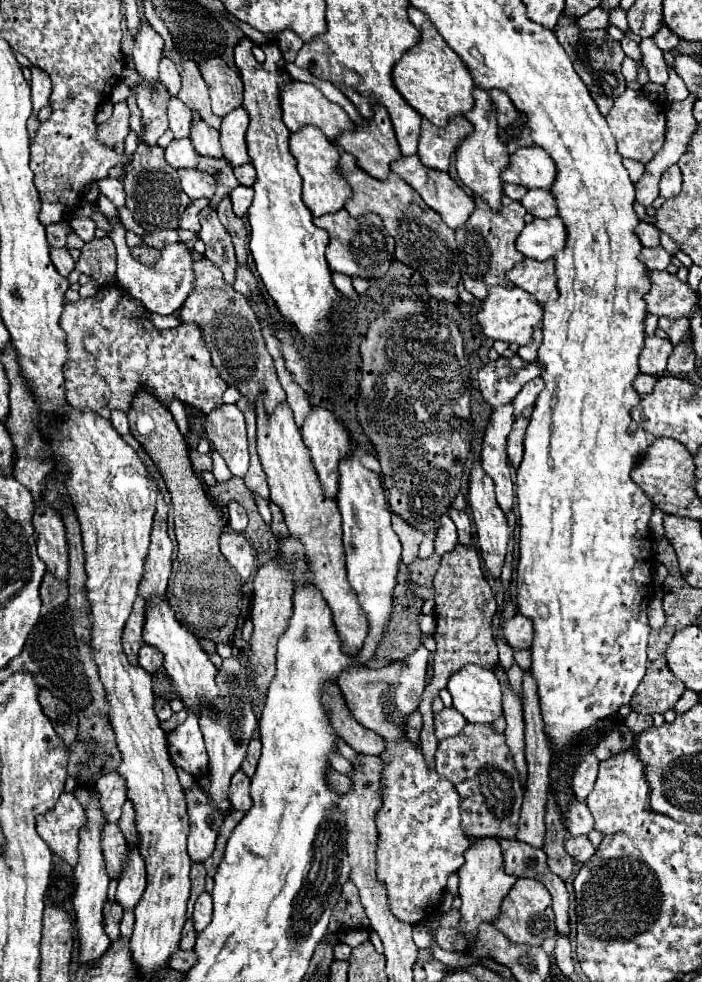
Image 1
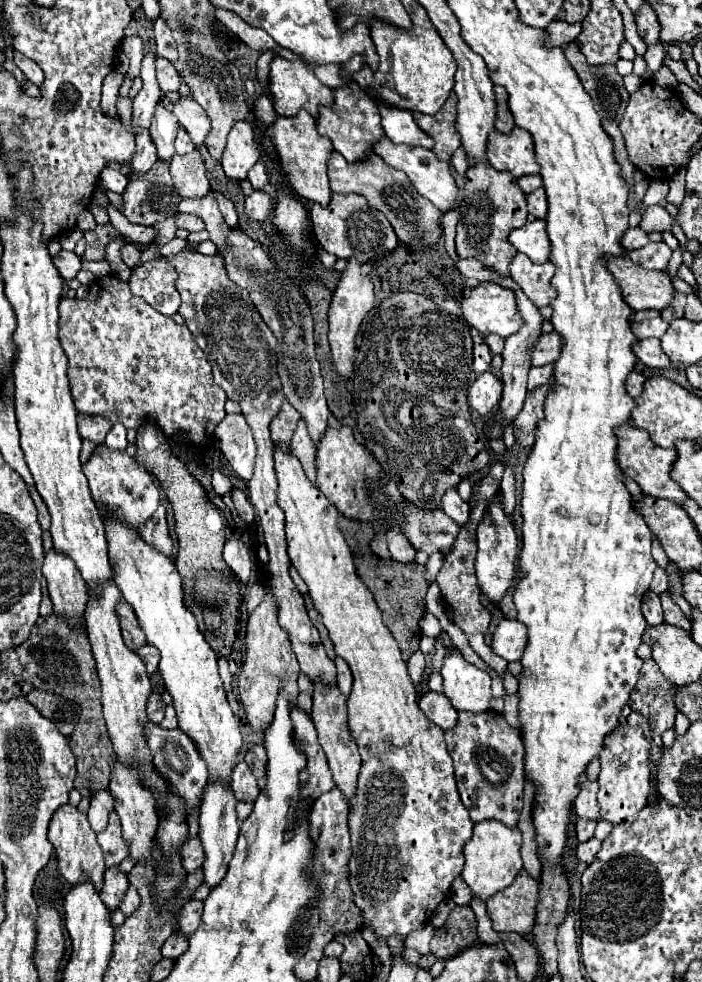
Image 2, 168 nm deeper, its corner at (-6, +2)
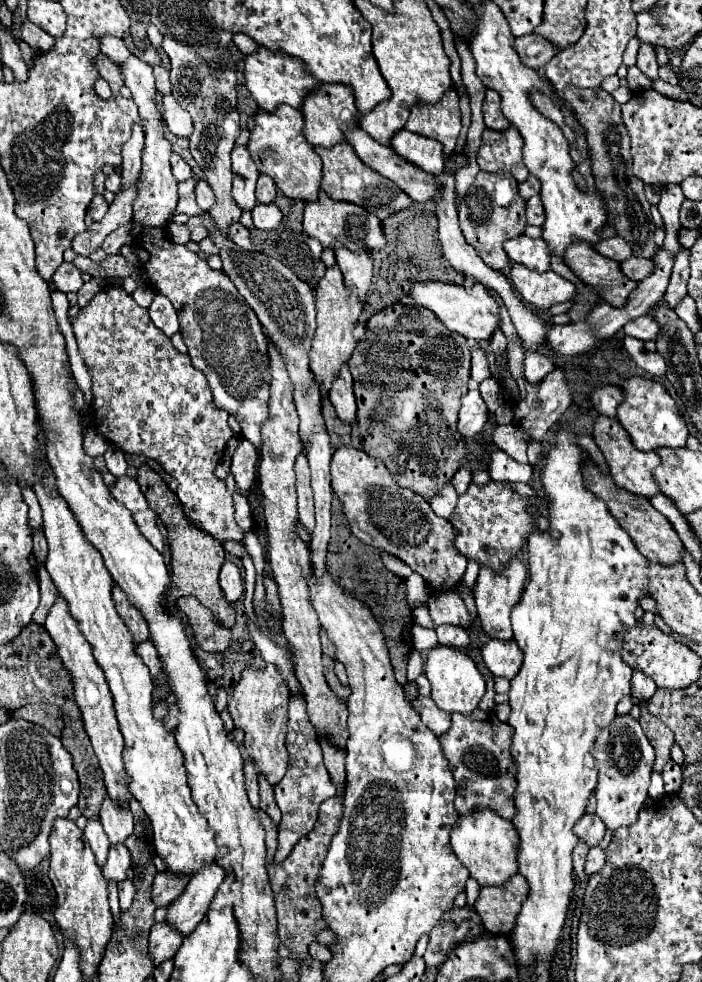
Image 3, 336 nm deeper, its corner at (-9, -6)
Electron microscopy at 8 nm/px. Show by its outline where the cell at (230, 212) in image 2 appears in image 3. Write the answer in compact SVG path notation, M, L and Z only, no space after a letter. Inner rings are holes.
M240 222L232 224L232 228L230 228L230 240L232 240L234 244L238 244L240 248L248 250L248 252L256 252L256 248L254 248L254 244L252 244L252 240L250 240L250 232L248 232Z

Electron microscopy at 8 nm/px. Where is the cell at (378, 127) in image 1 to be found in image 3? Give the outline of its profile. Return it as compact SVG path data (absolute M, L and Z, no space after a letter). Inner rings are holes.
M318 84L302 102L302 116L304 116L304 138L312 146L330 148L344 140L344 130L358 126L356 124L356 106L352 102L352 88L344 84Z

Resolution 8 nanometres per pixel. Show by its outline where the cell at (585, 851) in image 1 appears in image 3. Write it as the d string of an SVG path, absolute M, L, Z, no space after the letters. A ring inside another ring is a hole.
M600 846L590 848L590 852L588 852L588 856L586 856L586 874L590 876L590 874L594 874L594 872L600 872L600 868L604 866L604 862L606 862L604 850L602 850Z

